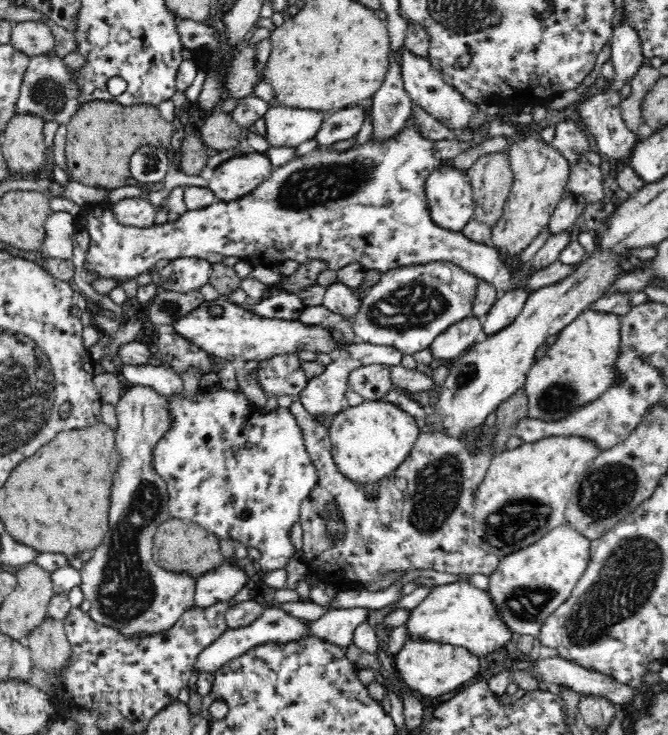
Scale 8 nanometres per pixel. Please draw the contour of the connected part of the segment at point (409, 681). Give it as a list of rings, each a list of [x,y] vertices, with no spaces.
[[[408,635],[402,648],[391,656],[398,678],[411,690],[416,690],[424,696],[434,697],[450,690],[457,691],[479,676],[478,657],[461,646]]]

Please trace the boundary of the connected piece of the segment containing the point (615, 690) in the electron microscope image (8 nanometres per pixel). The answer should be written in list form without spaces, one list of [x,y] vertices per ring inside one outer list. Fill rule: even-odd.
[[[560,656],[539,660],[531,670],[537,680],[568,685],[578,694],[603,696],[614,704],[623,707],[634,702],[634,689],[627,684],[616,682],[613,678],[588,670]]]

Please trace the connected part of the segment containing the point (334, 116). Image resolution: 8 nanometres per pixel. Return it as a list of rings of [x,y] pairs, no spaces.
[[[361,106],[346,107],[326,115],[315,139],[319,146],[330,147],[334,142],[346,140],[361,131],[364,111]]]

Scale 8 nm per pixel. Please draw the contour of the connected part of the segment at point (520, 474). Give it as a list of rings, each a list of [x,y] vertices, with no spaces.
[[[572,435],[543,438],[533,443],[524,443],[510,452],[503,451],[496,454],[474,496],[472,536],[476,539],[476,543],[484,551],[502,559],[513,552],[520,551],[521,548],[529,547],[560,524],[565,525],[564,512],[573,495],[573,486],[601,452],[602,449],[596,441],[588,437]]]

